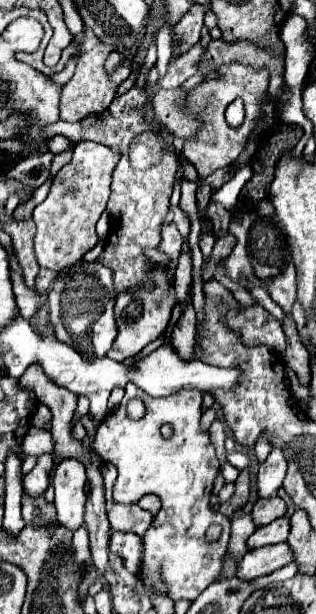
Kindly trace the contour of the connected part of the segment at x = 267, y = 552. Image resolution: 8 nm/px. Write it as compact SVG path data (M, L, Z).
M285 542L277 546L263 546L263 548L251 550L239 560L235 576L243 580L253 580L253 578L259 578L283 568L291 560L293 556L289 554L289 546Z

